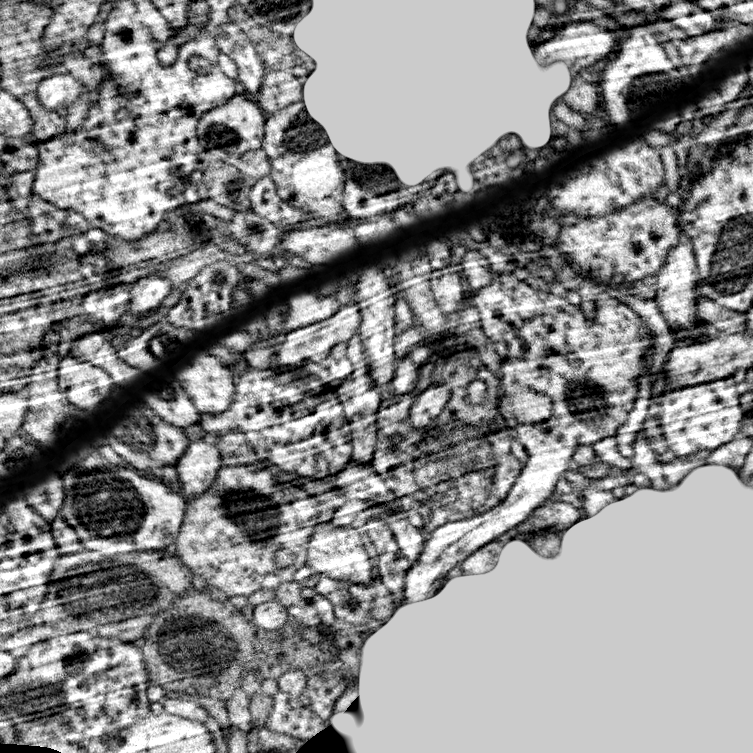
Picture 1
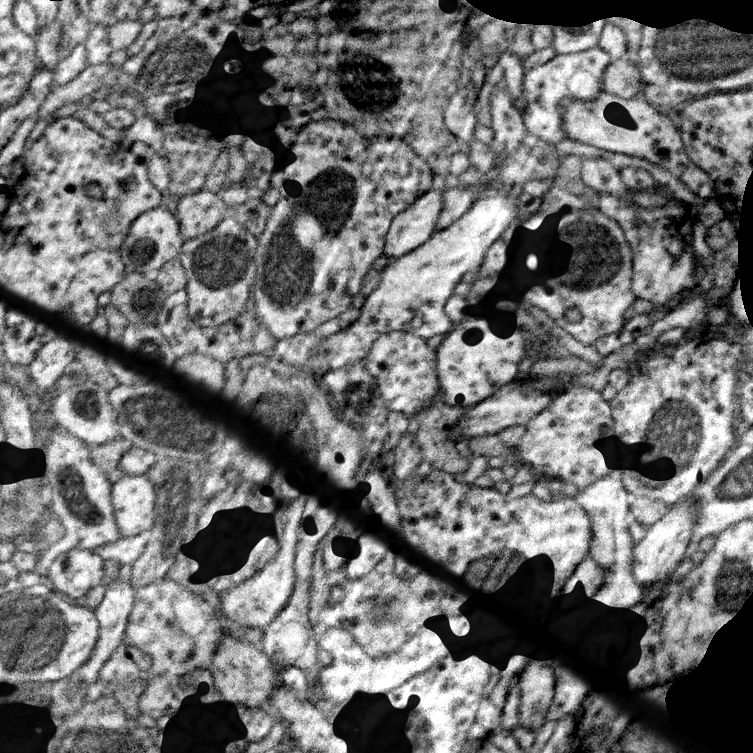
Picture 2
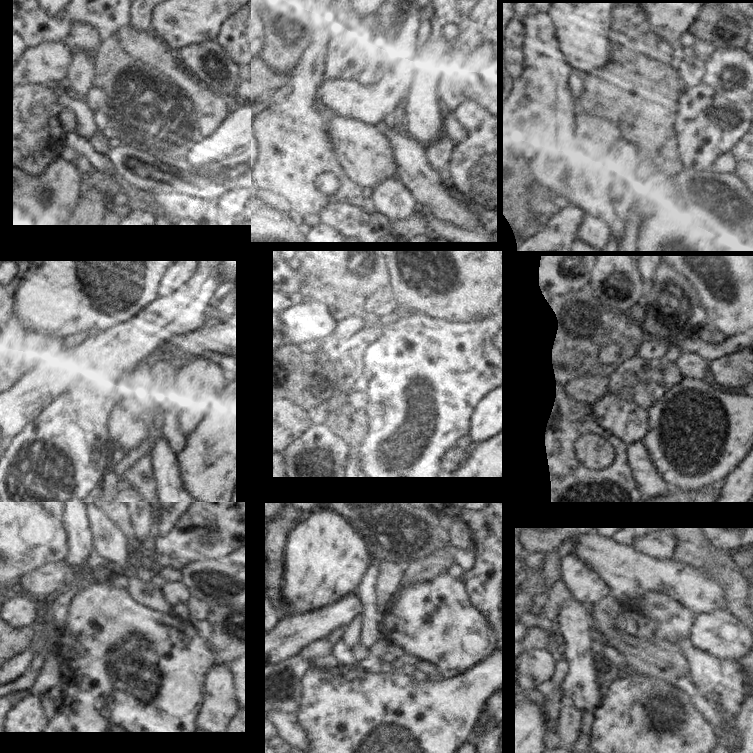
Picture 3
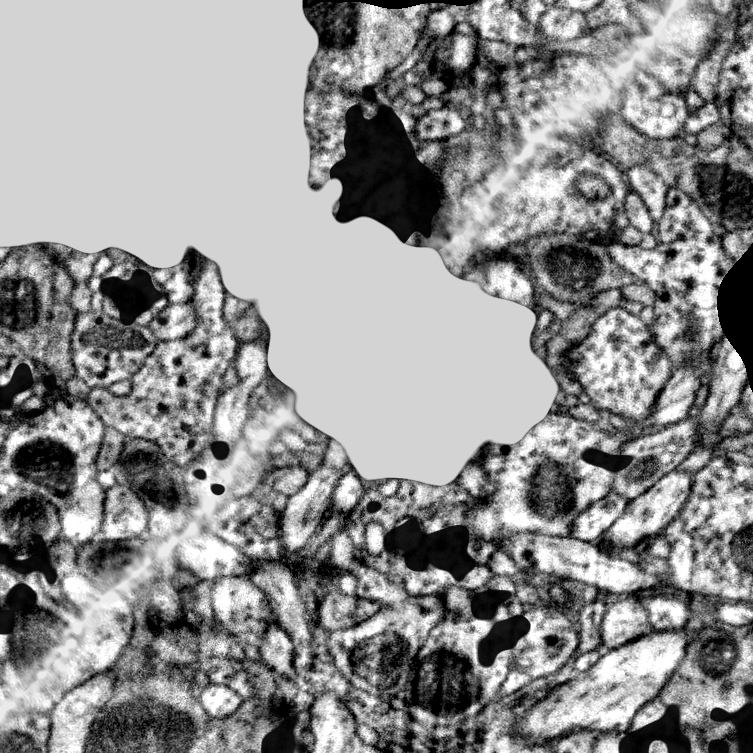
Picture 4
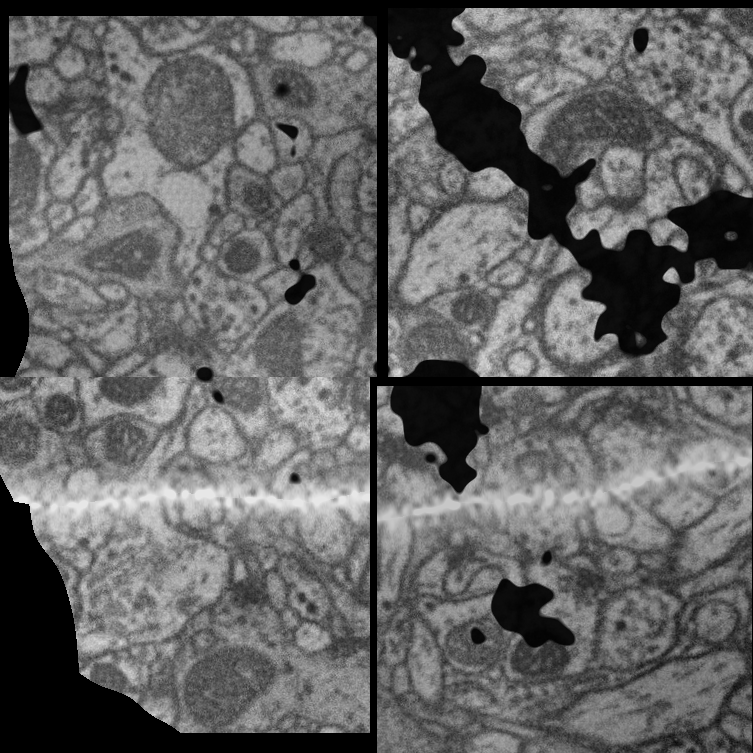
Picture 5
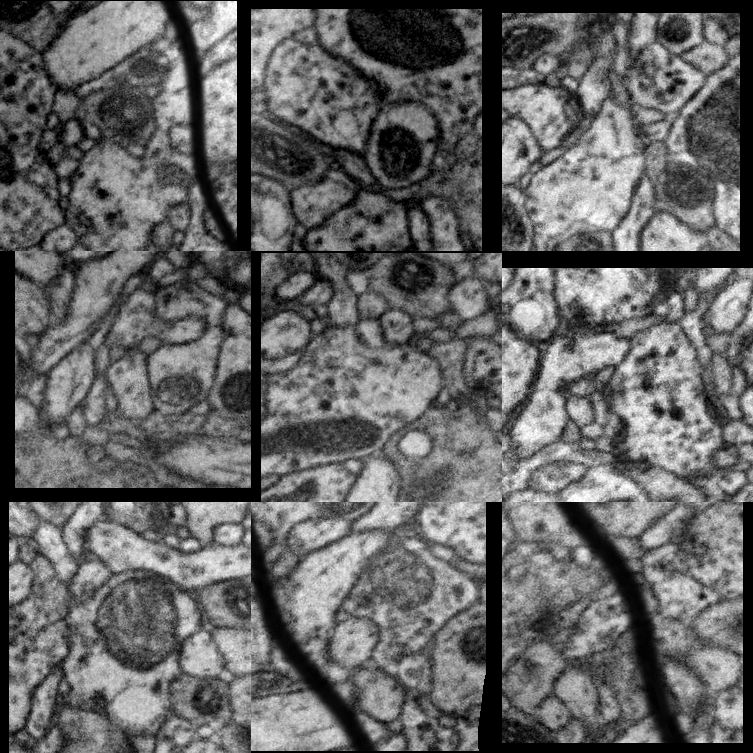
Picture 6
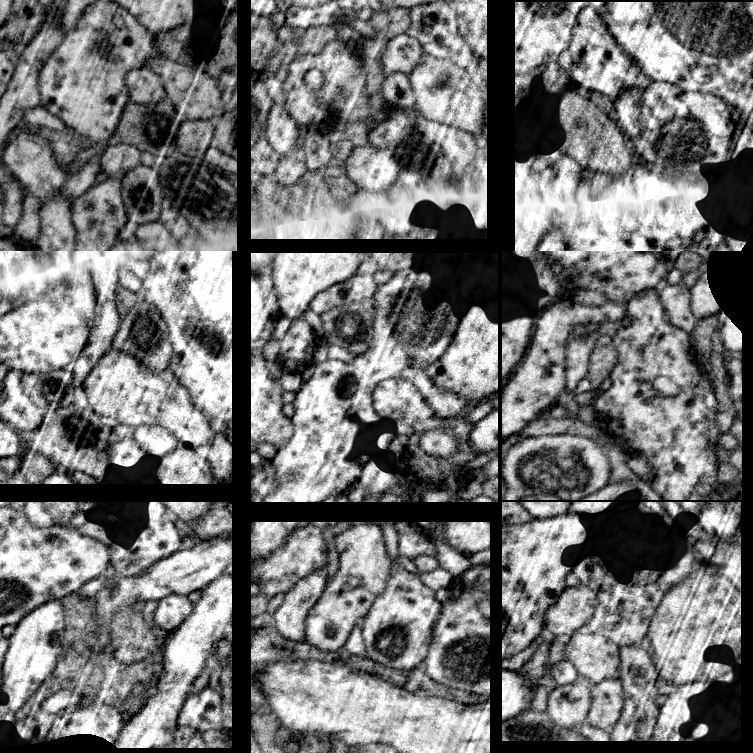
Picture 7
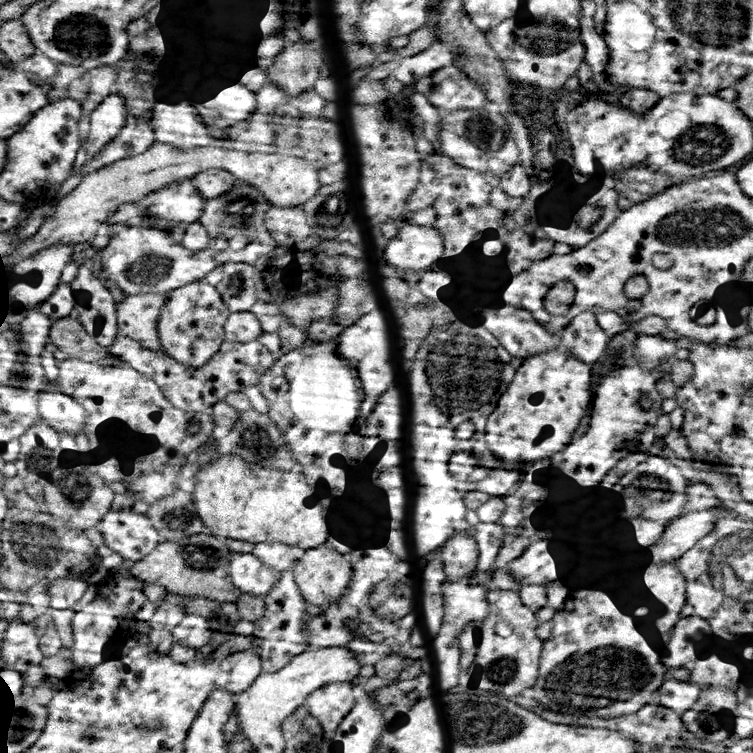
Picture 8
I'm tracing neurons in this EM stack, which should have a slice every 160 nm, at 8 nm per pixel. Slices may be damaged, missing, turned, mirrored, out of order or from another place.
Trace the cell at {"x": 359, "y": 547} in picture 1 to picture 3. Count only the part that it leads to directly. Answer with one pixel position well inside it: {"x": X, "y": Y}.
{"x": 363, "y": 151}

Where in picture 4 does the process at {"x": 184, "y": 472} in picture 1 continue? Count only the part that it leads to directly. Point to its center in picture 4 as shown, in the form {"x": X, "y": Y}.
{"x": 71, "y": 722}

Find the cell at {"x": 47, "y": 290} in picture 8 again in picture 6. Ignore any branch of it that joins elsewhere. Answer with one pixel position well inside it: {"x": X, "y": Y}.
{"x": 30, "y": 660}

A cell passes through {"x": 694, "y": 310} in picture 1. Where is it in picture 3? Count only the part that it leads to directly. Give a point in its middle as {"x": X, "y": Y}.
{"x": 486, "y": 167}

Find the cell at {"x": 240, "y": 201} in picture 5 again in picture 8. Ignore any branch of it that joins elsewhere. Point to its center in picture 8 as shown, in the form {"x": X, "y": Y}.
{"x": 240, "y": 212}

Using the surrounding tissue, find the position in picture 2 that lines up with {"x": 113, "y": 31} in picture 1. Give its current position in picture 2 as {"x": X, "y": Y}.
{"x": 47, "y": 151}

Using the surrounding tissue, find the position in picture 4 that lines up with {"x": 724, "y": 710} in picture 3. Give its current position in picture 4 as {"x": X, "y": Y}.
{"x": 652, "y": 172}

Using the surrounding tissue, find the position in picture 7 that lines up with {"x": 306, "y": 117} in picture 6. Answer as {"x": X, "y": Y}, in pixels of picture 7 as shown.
{"x": 600, "y": 89}

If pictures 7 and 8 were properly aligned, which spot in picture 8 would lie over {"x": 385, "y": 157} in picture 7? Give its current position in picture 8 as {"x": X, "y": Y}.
{"x": 439, "y": 225}

